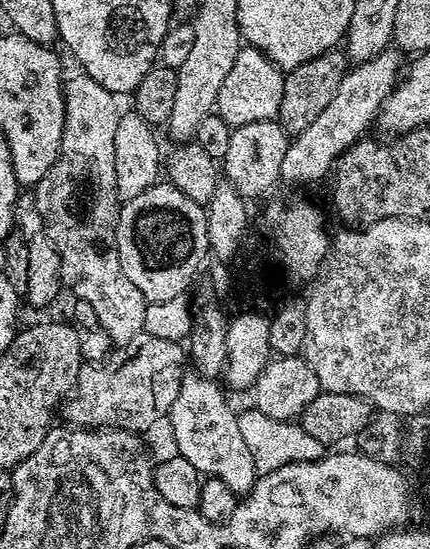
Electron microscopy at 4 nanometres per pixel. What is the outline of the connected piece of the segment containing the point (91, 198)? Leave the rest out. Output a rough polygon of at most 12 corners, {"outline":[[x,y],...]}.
{"outline":[[92,76],[64,82],[62,144],[34,187],[61,283],[123,344],[148,303],[116,247],[114,131]]}

